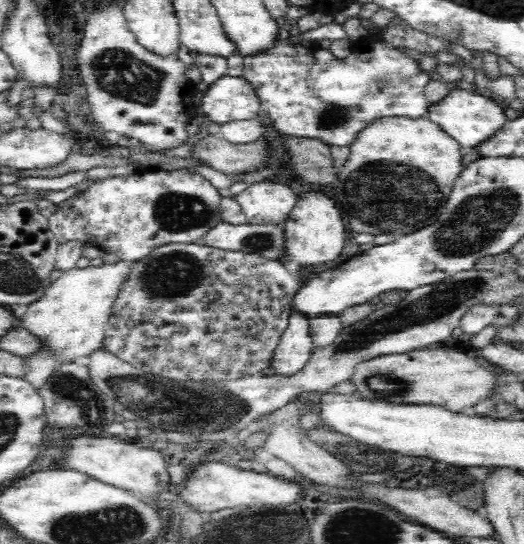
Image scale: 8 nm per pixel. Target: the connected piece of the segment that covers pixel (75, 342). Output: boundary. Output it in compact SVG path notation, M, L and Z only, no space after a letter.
M119 260L115 263L103 263L100 266L88 265L84 268L74 268L62 271L61 277L53 281L53 284L45 291L45 296L41 300L30 304L25 313L25 328L38 337L45 337L53 351L54 356L42 352L41 354L27 358L28 375L27 380L34 386L36 390L40 390L50 377L50 371L60 365L60 362L74 362L77 357L88 357L99 349L104 348L103 341L105 331L110 319L113 315L113 307L121 289L125 286L125 281L129 279L133 268L132 261Z

